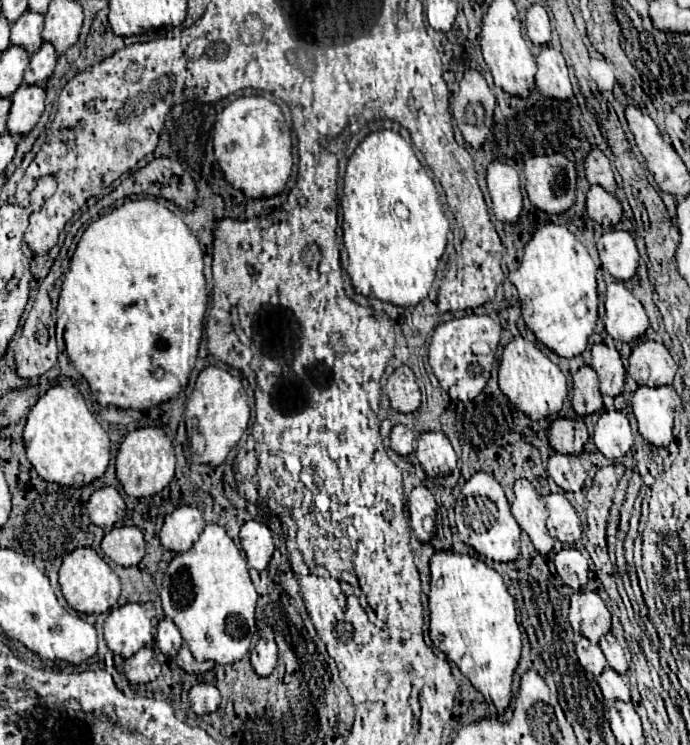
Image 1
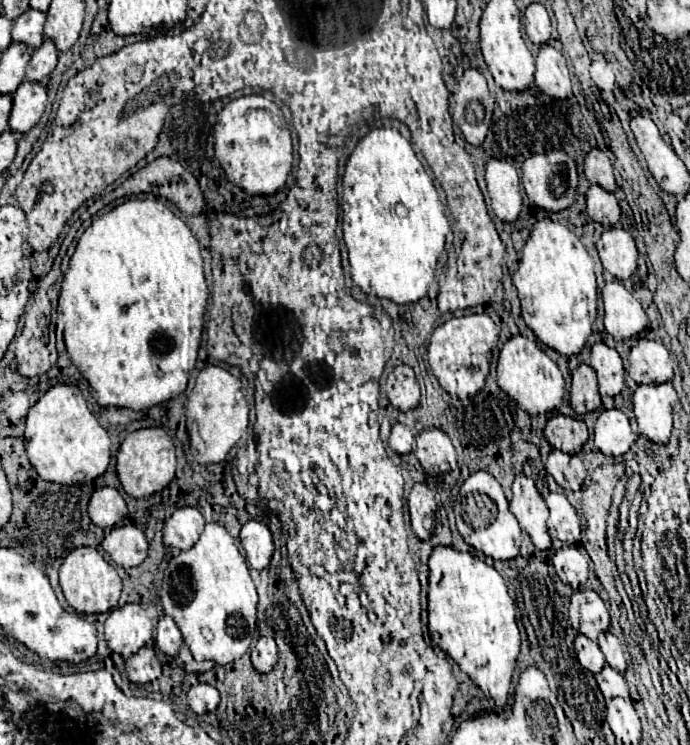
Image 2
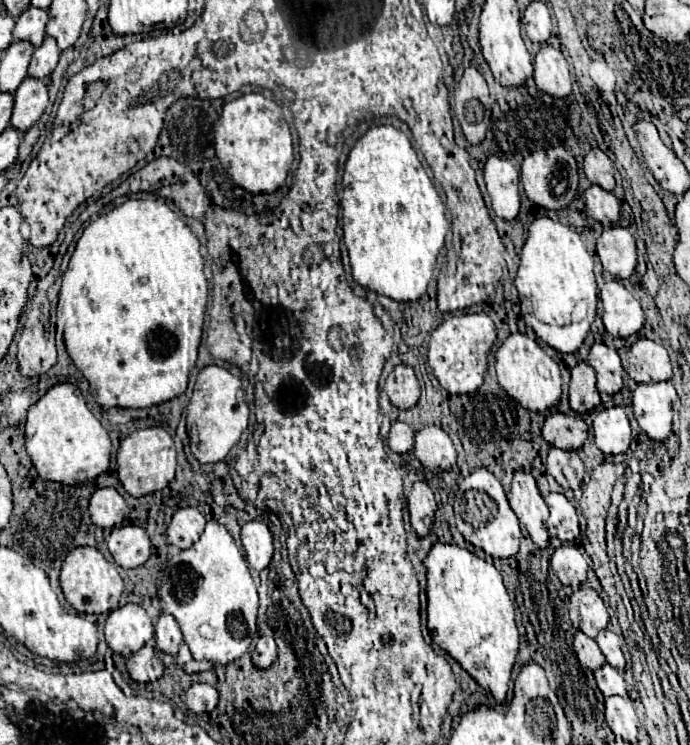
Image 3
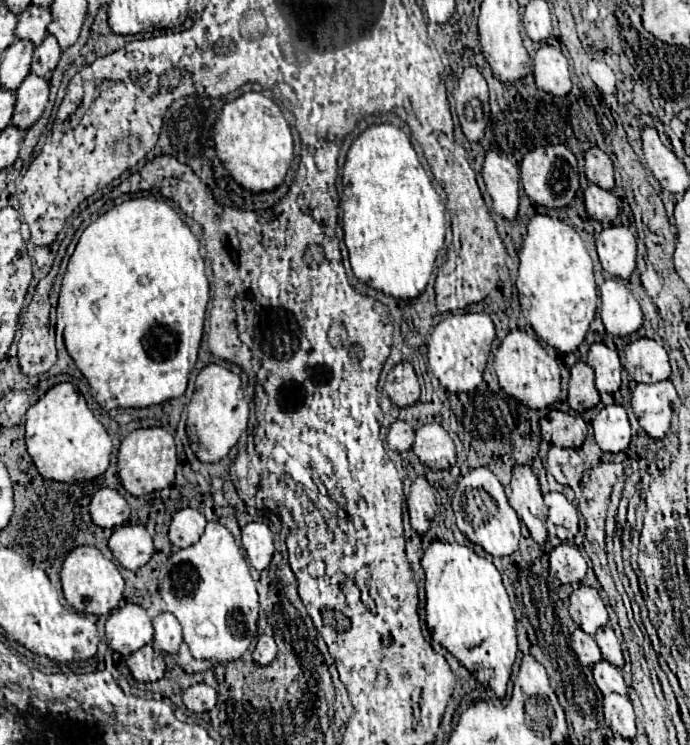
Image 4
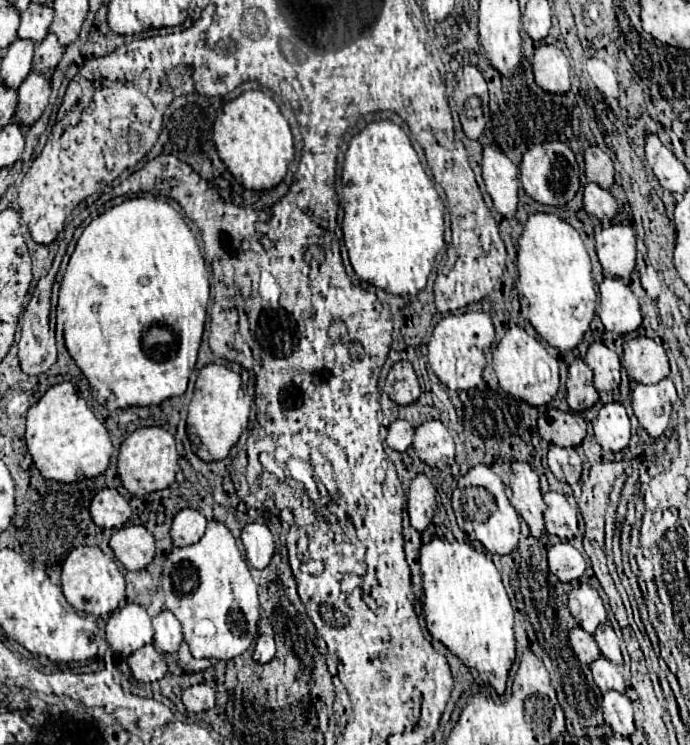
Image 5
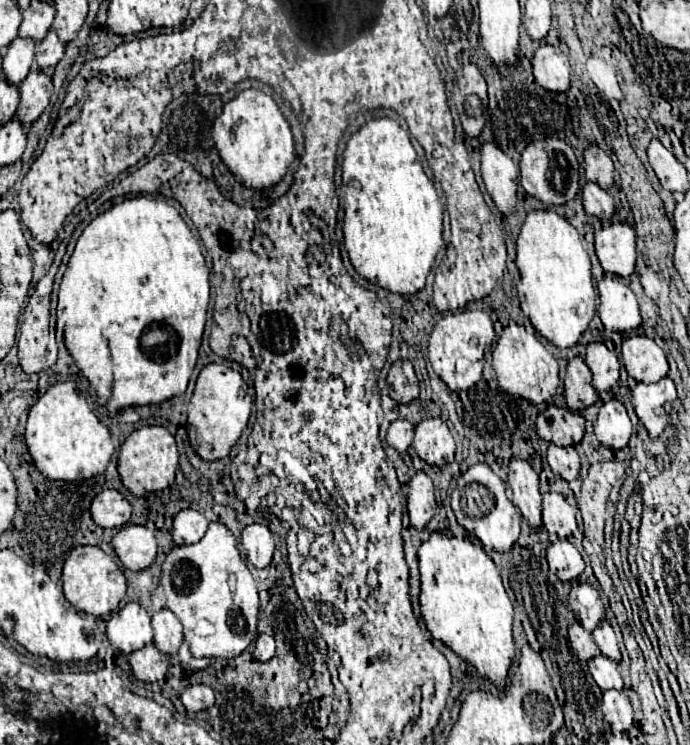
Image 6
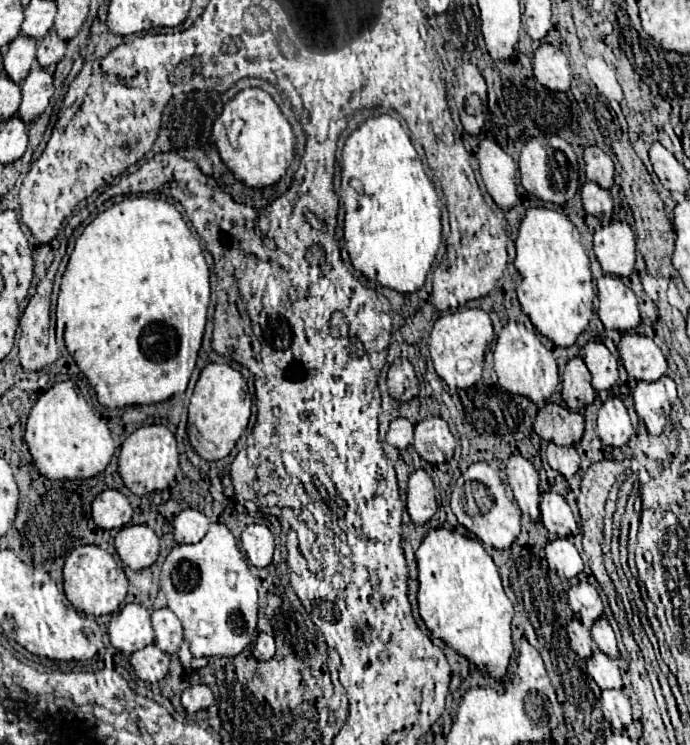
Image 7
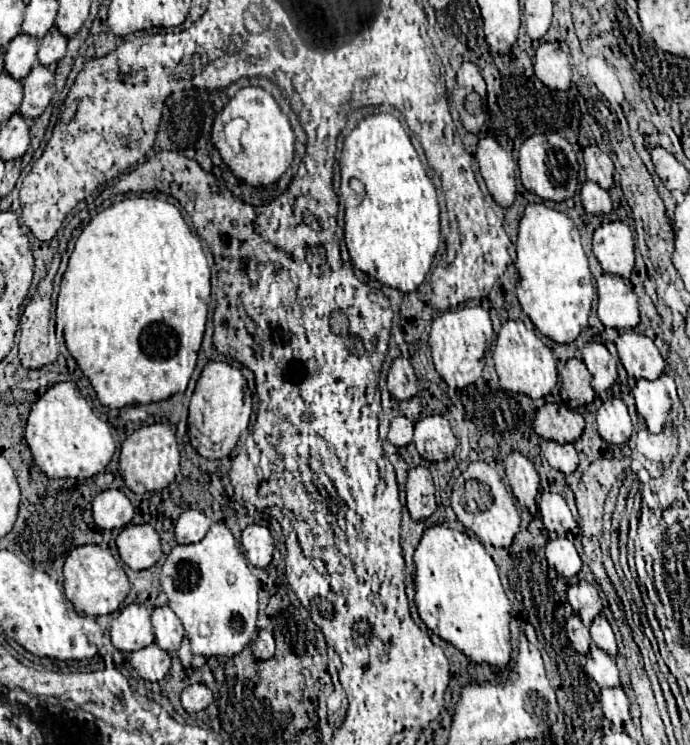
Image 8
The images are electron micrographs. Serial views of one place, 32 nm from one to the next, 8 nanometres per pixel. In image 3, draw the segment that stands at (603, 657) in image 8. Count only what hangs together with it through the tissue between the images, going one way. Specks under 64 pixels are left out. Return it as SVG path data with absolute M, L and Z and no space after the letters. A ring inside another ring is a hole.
M604 662L598 670L594 670L594 678L604 696L612 696L612 694L618 694L624 698L628 696L622 672L618 668L612 668L608 662Z

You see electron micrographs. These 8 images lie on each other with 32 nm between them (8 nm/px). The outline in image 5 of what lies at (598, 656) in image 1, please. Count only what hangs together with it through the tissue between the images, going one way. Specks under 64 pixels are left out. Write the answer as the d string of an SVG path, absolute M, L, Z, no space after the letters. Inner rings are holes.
M580 626L572 628L572 632L570 632L570 644L572 644L572 650L576 652L576 656L580 658L580 662L590 664L592 660L596 660L600 656L596 640L592 638L592 634L584 632Z

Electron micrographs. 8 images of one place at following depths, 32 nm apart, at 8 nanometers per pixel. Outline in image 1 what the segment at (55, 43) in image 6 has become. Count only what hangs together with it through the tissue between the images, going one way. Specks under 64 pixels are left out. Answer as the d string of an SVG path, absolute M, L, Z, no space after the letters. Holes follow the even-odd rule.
M44 42L40 46L40 50L36 54L32 54L30 66L26 68L26 74L24 74L24 82L26 84L44 84L56 66L56 58L58 56L56 56L56 50L52 48L52 44Z

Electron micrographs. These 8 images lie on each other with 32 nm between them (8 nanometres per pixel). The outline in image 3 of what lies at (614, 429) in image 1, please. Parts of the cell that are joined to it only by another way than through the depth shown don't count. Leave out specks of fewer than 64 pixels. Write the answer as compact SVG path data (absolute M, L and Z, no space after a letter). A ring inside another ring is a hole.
M622 406L604 408L594 420L596 446L604 454L622 454L632 442L630 422Z

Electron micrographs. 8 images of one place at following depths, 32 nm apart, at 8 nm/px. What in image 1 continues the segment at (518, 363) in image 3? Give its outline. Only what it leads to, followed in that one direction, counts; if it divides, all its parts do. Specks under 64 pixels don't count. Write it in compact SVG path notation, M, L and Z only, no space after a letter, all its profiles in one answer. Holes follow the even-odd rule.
M522 336L512 338L506 344L498 366L498 384L500 384L500 390L508 396L508 400L532 420L560 412L562 402L568 394L566 378L560 372L560 368L534 342Z

